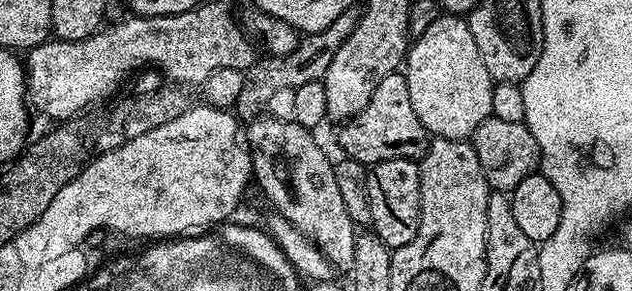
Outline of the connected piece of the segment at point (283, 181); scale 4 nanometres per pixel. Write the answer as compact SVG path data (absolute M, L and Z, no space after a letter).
M259 115L249 122L248 144L252 162L252 177L262 188L262 193L274 204L273 208L281 213L288 223L292 223L305 237L314 242L322 254L330 260L335 270L353 270L354 239L356 226L348 207L344 207L344 198L340 196L340 187L336 183L335 162L322 150L315 134L295 121L284 121L269 115Z

